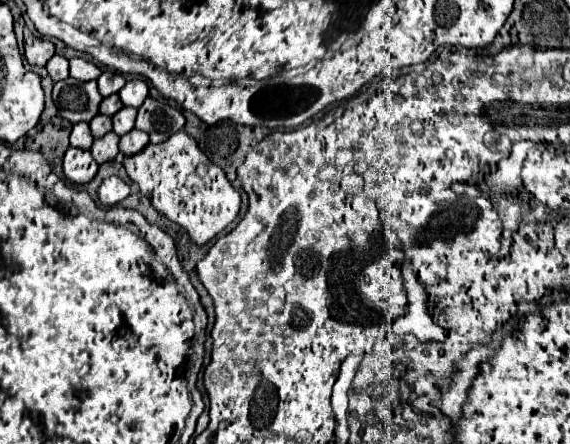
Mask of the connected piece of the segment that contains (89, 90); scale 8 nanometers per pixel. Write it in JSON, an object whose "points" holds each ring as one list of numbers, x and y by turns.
{"points":[[74,77,62,79,52,89,52,99,64,119,70,123,90,121,98,113,100,93,96,81,78,81]]}

